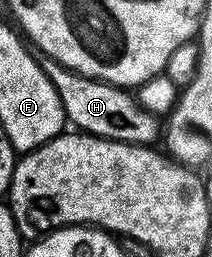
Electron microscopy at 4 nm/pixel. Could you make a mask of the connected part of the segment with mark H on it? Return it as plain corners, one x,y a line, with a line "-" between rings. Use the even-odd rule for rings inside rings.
42,52
35,54
40,71
54,83
54,91
58,91
58,99
62,99
65,118
72,121
82,133
93,133
95,137
105,137
111,141
121,141
131,145
151,146
162,137
162,121
157,114
146,111
135,96
132,97
127,88
112,85
108,81
99,81
93,77
83,77
62,63
50,59
50,55

